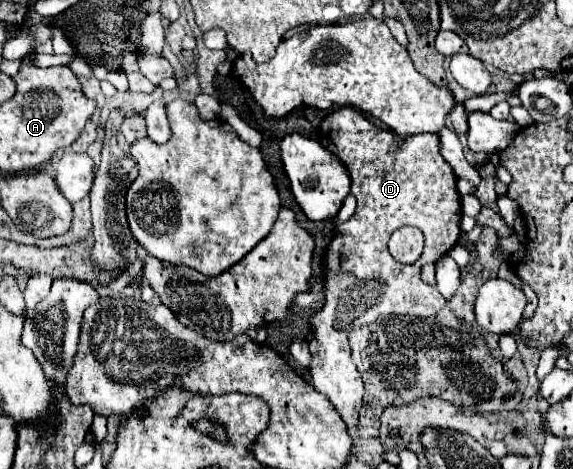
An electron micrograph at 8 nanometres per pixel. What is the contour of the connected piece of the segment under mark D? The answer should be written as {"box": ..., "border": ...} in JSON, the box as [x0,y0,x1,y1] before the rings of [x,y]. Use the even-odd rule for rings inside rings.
{"box":[305,106,461,428],"border":[[[343,106],[335,112],[331,112],[321,122],[319,142],[335,156],[339,152],[339,160],[345,164],[345,168],[349,170],[349,176],[351,176],[351,186],[353,186],[353,194],[357,198],[357,208],[355,208],[353,218],[349,218],[347,222],[335,224],[333,238],[331,238],[331,242],[327,246],[327,254],[325,254],[325,268],[321,270],[321,276],[319,276],[319,282],[321,282],[323,294],[325,294],[325,304],[319,312],[315,312],[309,318],[305,342],[307,342],[309,354],[311,354],[309,372],[311,372],[315,390],[329,398],[329,402],[337,408],[337,412],[341,414],[343,422],[349,428],[355,428],[357,418],[359,418],[361,400],[363,400],[363,382],[361,382],[359,370],[355,368],[355,364],[351,360],[347,334],[349,334],[349,330],[371,324],[379,316],[385,316],[385,314],[433,316],[445,306],[445,298],[439,294],[439,290],[421,282],[419,270],[423,264],[437,262],[441,256],[447,254],[447,250],[451,250],[451,246],[457,244],[459,234],[461,234],[461,228],[459,228],[461,198],[457,192],[457,176],[439,152],[439,134],[415,134],[415,136],[407,138],[403,146],[395,146],[395,138],[389,130],[375,126],[371,120],[367,120],[367,116],[363,112],[355,110],[353,106],[351,108]],[[401,226],[417,226],[425,234],[425,250],[423,250],[421,258],[413,264],[397,262],[389,254],[389,248],[387,248],[389,236]]]}

